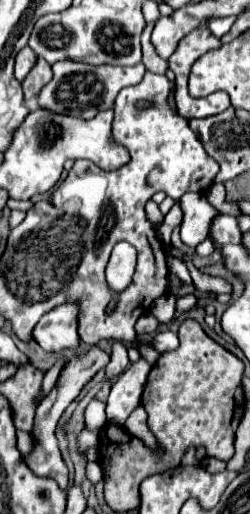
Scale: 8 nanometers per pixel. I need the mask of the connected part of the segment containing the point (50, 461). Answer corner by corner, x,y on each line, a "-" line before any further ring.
93,345
85,355
77,355
73,357
67,367
61,371
53,391
39,403
37,407
37,415
35,415
35,421
33,421
33,431
31,431
31,437
33,437
33,447
31,447
31,453
25,455
25,465
33,471
33,475
37,477
49,477
53,481
57,481
57,485
61,489
67,487
67,467
61,459
61,453
59,453
59,447
57,447
57,439
55,439
55,427
57,427
57,421
61,419
63,411
69,407
69,403
81,393
81,389
93,379
93,375
103,369
105,365
109,363
109,355
99,349
97,345

